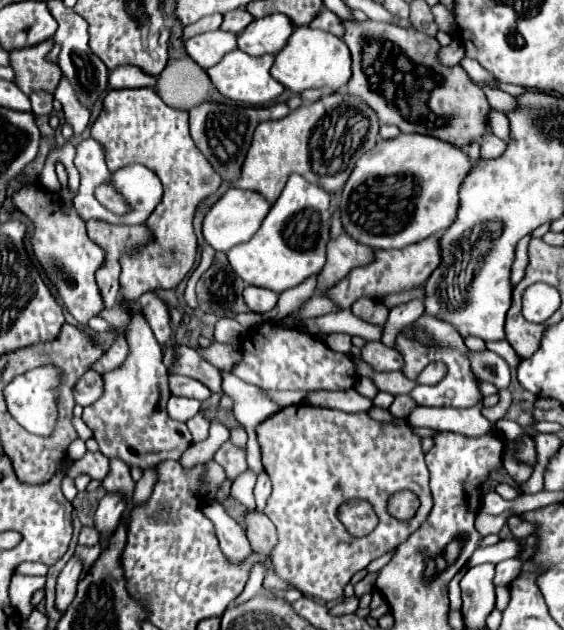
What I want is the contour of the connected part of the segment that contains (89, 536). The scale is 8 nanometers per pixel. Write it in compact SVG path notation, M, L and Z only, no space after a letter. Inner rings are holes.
M82 528L80 536L78 536L78 544L80 546L94 546L94 544L98 544L96 530L94 528Z

